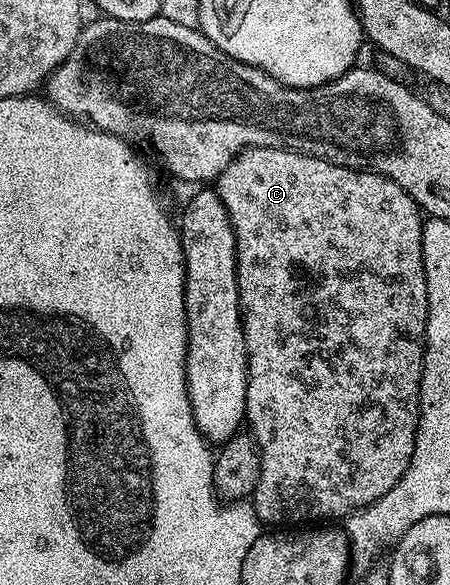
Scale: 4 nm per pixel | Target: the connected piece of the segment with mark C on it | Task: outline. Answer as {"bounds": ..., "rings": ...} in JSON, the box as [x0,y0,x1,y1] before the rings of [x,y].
{"bounds":[214,146,428,528],"rings":[[[251,146],[249,150],[243,150],[214,179],[214,189],[222,202],[226,204],[226,212],[230,216],[230,224],[234,228],[234,236],[236,237],[236,275],[238,276],[238,292],[240,293],[240,319],[244,321],[244,339],[248,353],[248,383],[246,384],[244,413],[247,429],[260,449],[260,479],[258,480],[258,488],[252,493],[250,499],[252,507],[256,509],[256,515],[259,516],[261,523],[268,525],[269,522],[269,527],[272,528],[292,528],[297,524],[324,524],[329,520],[347,519],[348,515],[354,511],[361,510],[364,506],[369,506],[370,503],[386,496],[386,492],[390,492],[394,488],[394,484],[398,484],[398,480],[402,480],[414,452],[414,440],[420,419],[420,377],[424,367],[424,333],[428,323],[428,293],[426,292],[424,253],[422,252],[422,232],[424,231],[425,219],[422,217],[420,205],[397,182],[390,180],[385,174],[376,174],[373,170],[355,170],[349,166],[339,166],[324,158],[297,154],[295,150],[284,150],[281,146]]]}

